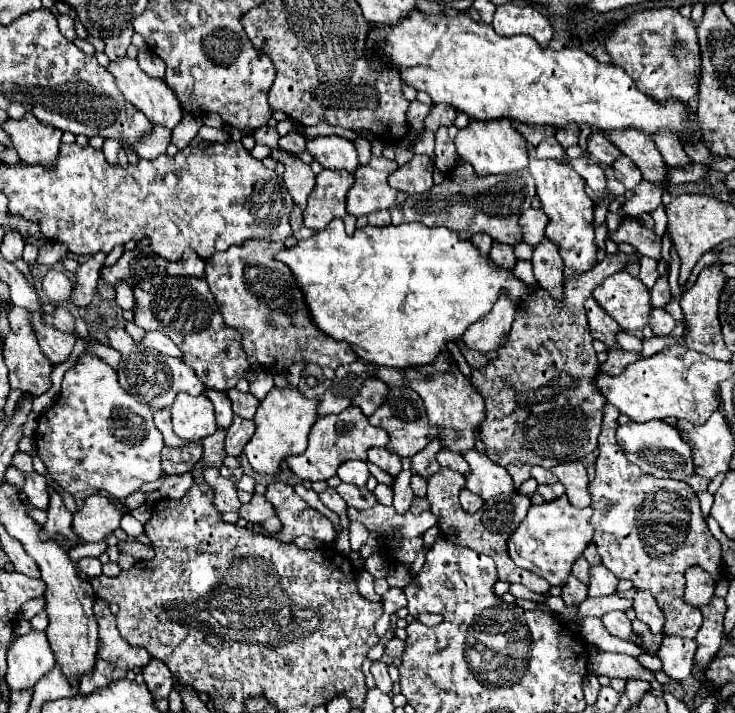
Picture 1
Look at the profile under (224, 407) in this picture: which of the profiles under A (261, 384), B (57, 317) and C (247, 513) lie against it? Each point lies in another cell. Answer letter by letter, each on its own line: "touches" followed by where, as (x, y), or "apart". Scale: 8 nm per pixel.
A: apart
B: apart
C: apart

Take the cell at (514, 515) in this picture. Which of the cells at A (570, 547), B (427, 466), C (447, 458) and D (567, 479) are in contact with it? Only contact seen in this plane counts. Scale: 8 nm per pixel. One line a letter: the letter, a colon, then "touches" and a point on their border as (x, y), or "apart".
A: touches (511, 557)
B: touches (434, 472)
C: touches (453, 470)
D: apart

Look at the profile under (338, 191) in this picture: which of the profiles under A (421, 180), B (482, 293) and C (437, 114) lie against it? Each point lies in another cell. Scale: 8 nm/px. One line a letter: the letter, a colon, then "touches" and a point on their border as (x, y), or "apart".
A: apart
B: touches (344, 226)
C: apart

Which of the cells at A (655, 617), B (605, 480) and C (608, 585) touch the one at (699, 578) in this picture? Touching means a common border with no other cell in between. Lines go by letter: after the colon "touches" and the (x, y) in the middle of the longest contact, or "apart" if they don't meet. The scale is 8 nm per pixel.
A: apart
B: touches (684, 583)
C: apart

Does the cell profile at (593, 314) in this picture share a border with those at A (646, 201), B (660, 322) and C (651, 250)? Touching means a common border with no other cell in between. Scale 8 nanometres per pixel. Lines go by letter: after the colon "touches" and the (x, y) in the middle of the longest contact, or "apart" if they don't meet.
A: apart
B: apart
C: apart

